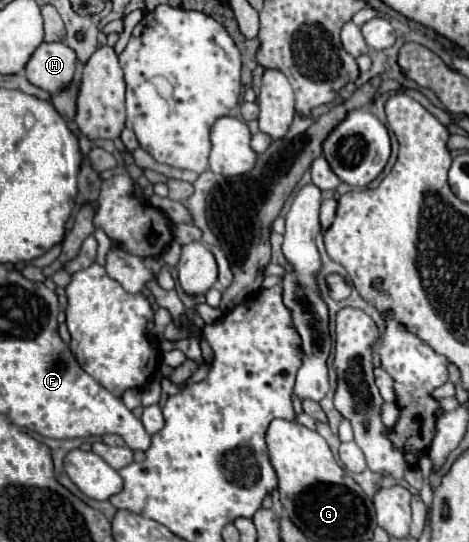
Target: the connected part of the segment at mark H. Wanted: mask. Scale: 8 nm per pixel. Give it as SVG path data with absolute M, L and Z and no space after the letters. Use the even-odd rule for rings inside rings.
M43 42L31 54L25 76L31 84L55 94L67 88L75 78L75 52L61 42Z

